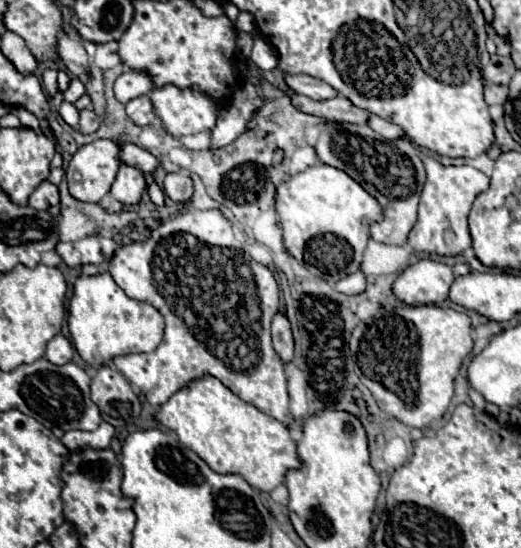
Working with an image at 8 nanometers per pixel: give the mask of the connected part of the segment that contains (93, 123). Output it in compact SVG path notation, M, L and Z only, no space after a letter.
M81 109L79 111L79 117L81 117L79 131L85 133L85 135L87 133L95 133L99 129L99 125L101 125L101 117L93 109Z

